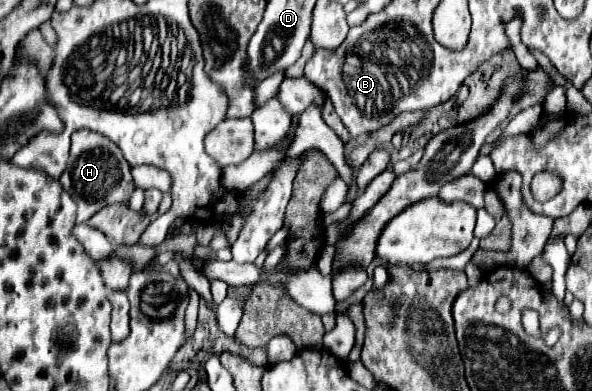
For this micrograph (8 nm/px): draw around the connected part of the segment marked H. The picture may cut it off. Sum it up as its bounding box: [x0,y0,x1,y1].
[59,130,135,224]

